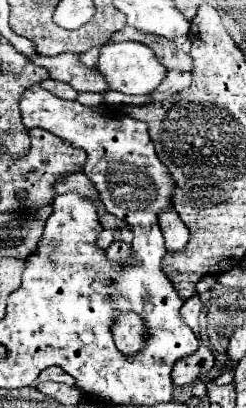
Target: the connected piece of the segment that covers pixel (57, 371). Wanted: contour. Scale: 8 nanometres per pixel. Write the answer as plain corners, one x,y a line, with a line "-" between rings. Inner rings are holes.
52,365
52,367
46,367
40,375
38,375
38,379
34,381
36,385
38,383
46,383
46,381
54,381
54,383
66,383
66,385
70,385
70,387
74,387
76,385
76,381
62,369
62,367
58,367
58,365

